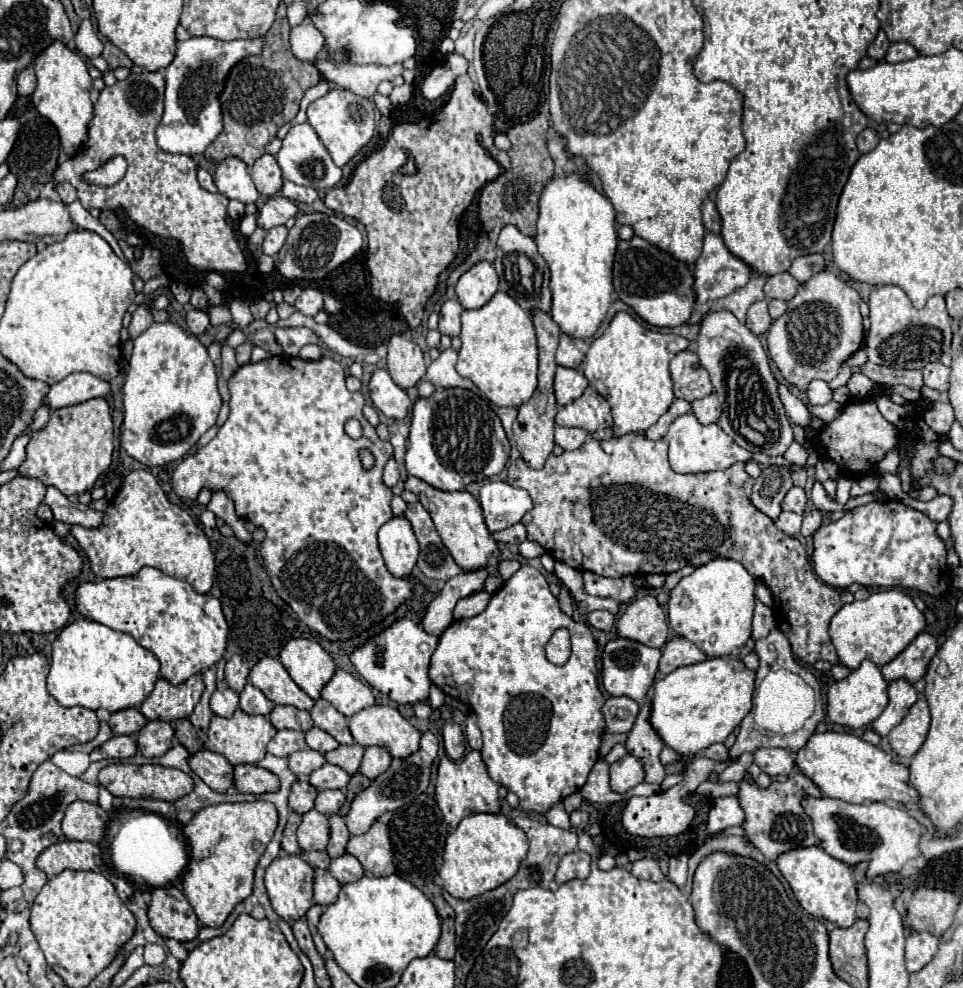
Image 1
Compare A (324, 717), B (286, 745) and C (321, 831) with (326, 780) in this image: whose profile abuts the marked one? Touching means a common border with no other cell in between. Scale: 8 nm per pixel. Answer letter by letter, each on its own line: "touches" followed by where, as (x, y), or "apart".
A: apart
B: apart
C: apart

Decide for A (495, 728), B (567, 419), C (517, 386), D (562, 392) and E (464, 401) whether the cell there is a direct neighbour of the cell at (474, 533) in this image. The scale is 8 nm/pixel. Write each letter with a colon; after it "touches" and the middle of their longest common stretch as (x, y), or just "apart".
A: touches (498, 588)
B: apart
C: apart
D: apart
E: touches (435, 487)

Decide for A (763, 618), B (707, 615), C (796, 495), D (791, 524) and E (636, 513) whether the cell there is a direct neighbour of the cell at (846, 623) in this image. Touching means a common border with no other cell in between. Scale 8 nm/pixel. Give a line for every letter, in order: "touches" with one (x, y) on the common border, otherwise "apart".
A: apart
B: apart
C: apart
D: apart
E: touches (830, 636)

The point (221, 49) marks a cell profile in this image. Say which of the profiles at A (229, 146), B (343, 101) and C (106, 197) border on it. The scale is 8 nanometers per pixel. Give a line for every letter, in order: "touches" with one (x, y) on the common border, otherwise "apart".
A: touches (224, 88)
B: apart
C: touches (160, 122)

